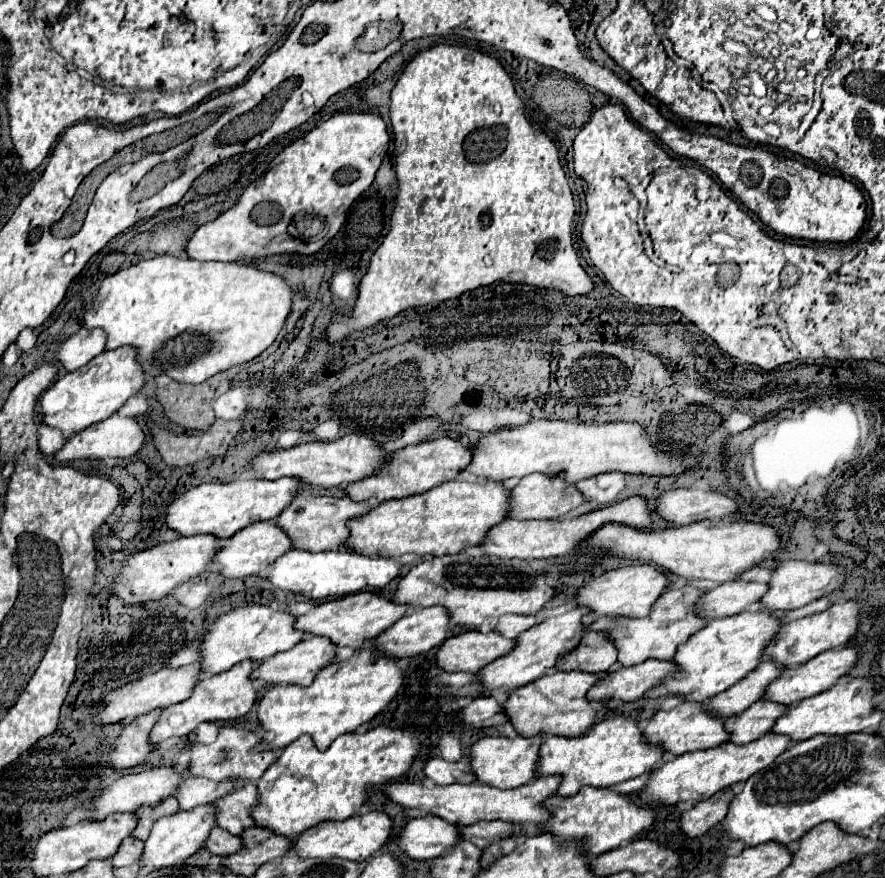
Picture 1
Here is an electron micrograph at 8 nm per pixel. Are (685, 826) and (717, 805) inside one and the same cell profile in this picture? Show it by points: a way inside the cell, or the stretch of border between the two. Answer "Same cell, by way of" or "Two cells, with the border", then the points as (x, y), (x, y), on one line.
Same cell, by way of (706, 825)

